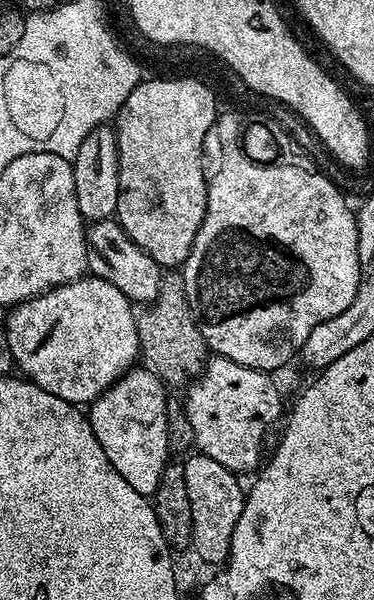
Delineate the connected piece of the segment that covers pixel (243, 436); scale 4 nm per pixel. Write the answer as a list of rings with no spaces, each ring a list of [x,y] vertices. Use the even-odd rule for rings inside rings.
[[[211,355],[184,392],[184,407],[194,431],[194,448],[201,455],[220,462],[220,466],[229,472],[243,474],[254,467],[255,471],[264,460],[262,443],[266,440],[266,431],[277,422],[278,415],[280,420],[284,412],[282,396],[274,379],[271,373]]]

